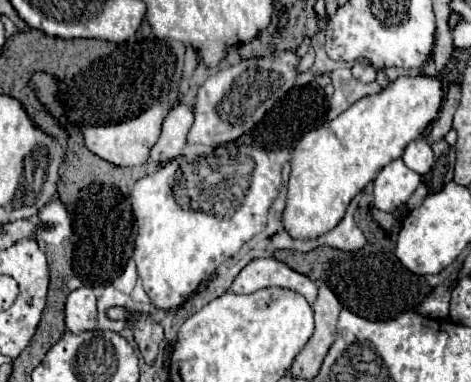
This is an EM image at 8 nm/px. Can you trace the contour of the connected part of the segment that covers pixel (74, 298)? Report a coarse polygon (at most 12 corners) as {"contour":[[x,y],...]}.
{"contour":[[92,288],[72,290],[66,300],[66,328],[94,330],[96,296]]}

